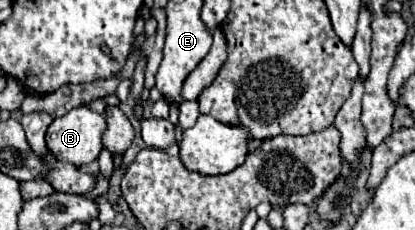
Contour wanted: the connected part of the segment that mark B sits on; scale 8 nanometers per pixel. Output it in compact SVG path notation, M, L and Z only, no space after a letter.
M75 107L69 113L65 113L63 117L53 119L53 123L47 129L45 141L47 141L47 149L53 153L53 157L57 161L81 167L81 165L87 165L97 159L99 151L103 149L103 143L101 143L103 131L105 131L105 119L99 113L95 113L87 107Z

